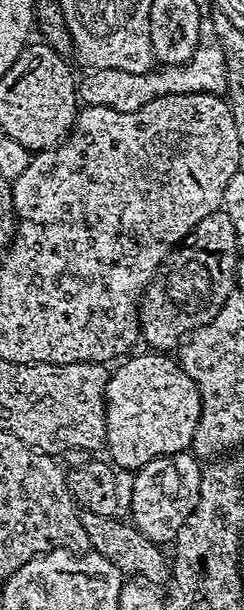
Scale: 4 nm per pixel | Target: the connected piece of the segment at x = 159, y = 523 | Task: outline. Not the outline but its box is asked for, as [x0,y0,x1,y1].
[130,451,203,545]

